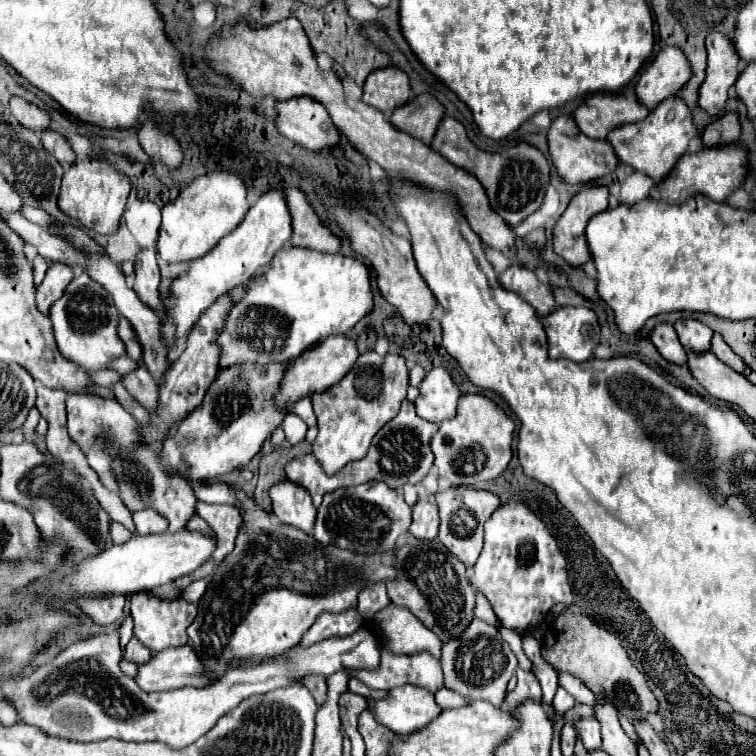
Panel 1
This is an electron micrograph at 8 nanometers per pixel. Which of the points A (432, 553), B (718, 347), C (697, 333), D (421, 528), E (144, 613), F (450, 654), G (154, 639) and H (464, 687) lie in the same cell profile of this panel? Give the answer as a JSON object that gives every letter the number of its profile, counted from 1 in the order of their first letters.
{"A":1,"B":2,"C":3,"D":4,"E":5,"F":6,"G":5,"H":6}

